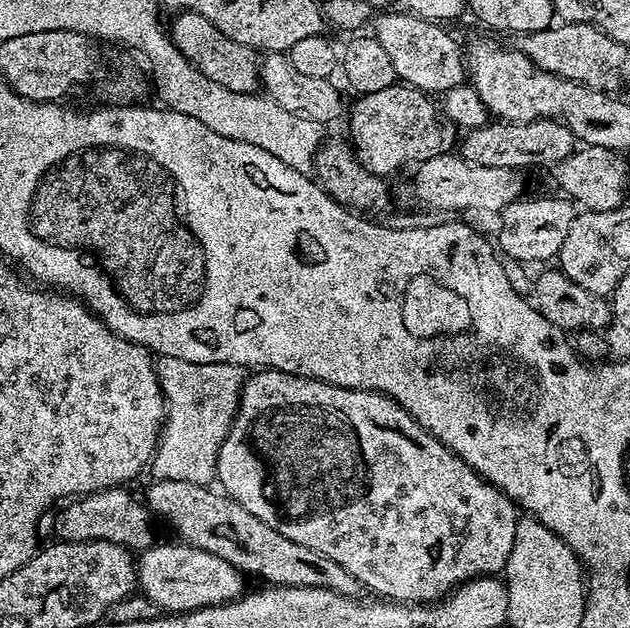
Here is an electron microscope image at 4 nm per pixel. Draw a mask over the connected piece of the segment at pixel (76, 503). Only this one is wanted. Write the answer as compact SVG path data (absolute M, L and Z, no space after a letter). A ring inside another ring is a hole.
M127 488L99 490L96 494L84 494L70 499L62 507L59 519L55 522L55 530L65 542L117 542L122 546L134 548L142 552L152 545L151 521L153 515L147 509L146 501L134 498Z

